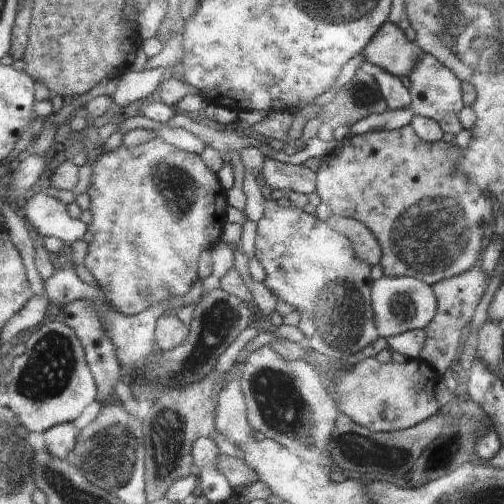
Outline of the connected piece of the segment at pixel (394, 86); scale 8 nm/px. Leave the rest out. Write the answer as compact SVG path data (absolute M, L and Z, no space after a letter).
M368 61L364 62L360 68L379 81L380 92L383 92L384 100L388 101L389 109L411 108L411 96L406 87L406 81L401 81L400 77L392 76L386 70L382 70Z

